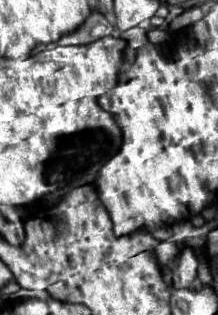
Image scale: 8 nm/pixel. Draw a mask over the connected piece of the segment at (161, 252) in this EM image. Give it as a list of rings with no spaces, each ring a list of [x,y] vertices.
[[[164,240],[154,248],[154,256],[160,266],[166,266],[172,258],[176,258],[176,254],[178,254],[178,250],[176,250],[174,242],[170,242],[170,240]]]

